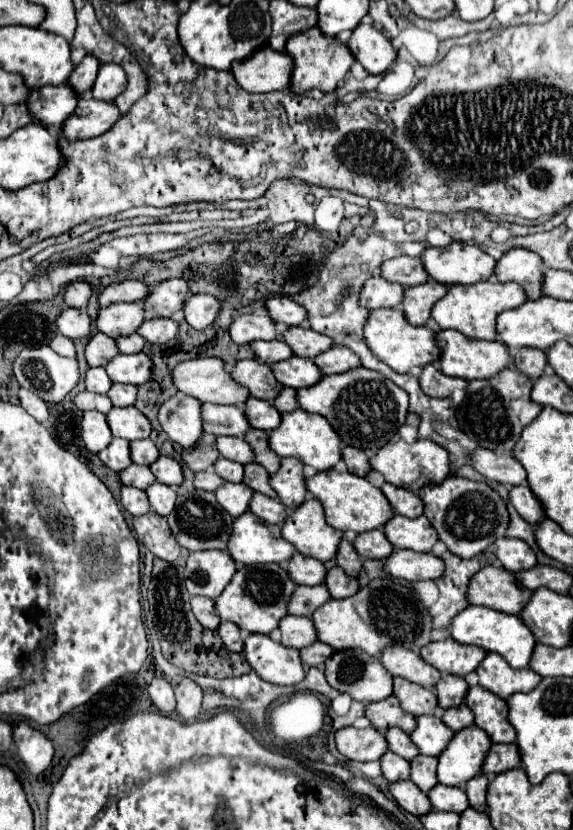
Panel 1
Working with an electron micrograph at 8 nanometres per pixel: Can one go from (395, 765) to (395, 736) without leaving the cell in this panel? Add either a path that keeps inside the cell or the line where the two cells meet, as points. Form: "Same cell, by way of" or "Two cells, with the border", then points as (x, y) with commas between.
Two cells, with the border (389, 749), (392, 752), (395, 752), (398, 756), (404, 758), (404, 760), (410, 761)

